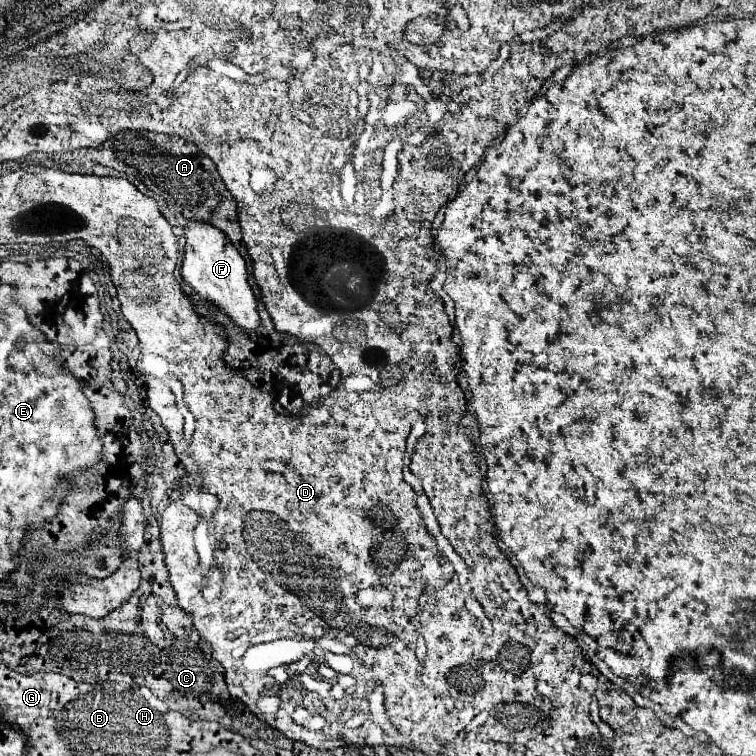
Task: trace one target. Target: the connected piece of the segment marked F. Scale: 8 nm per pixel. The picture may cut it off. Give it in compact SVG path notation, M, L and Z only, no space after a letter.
M190 221L186 227L186 245L184 245L184 261L182 261L182 277L186 283L194 287L194 291L220 307L236 325L244 331L254 331L260 325L260 317L256 311L256 297L248 285L246 261L238 253L230 239L212 225L202 221Z

